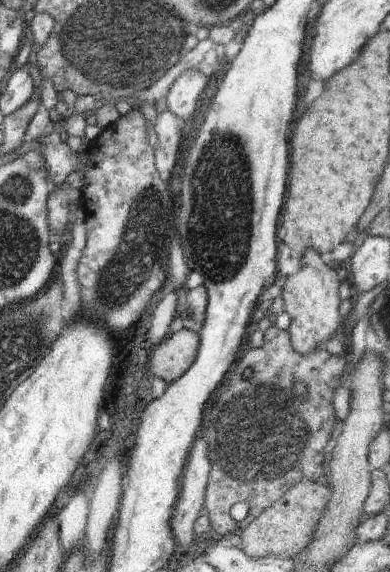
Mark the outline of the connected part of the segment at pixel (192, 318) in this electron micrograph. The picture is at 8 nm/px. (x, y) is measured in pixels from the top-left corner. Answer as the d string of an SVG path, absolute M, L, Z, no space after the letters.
M203 286L189 290L183 298L183 306L177 306L177 317L183 321L185 329L198 333L205 322L208 292Z

